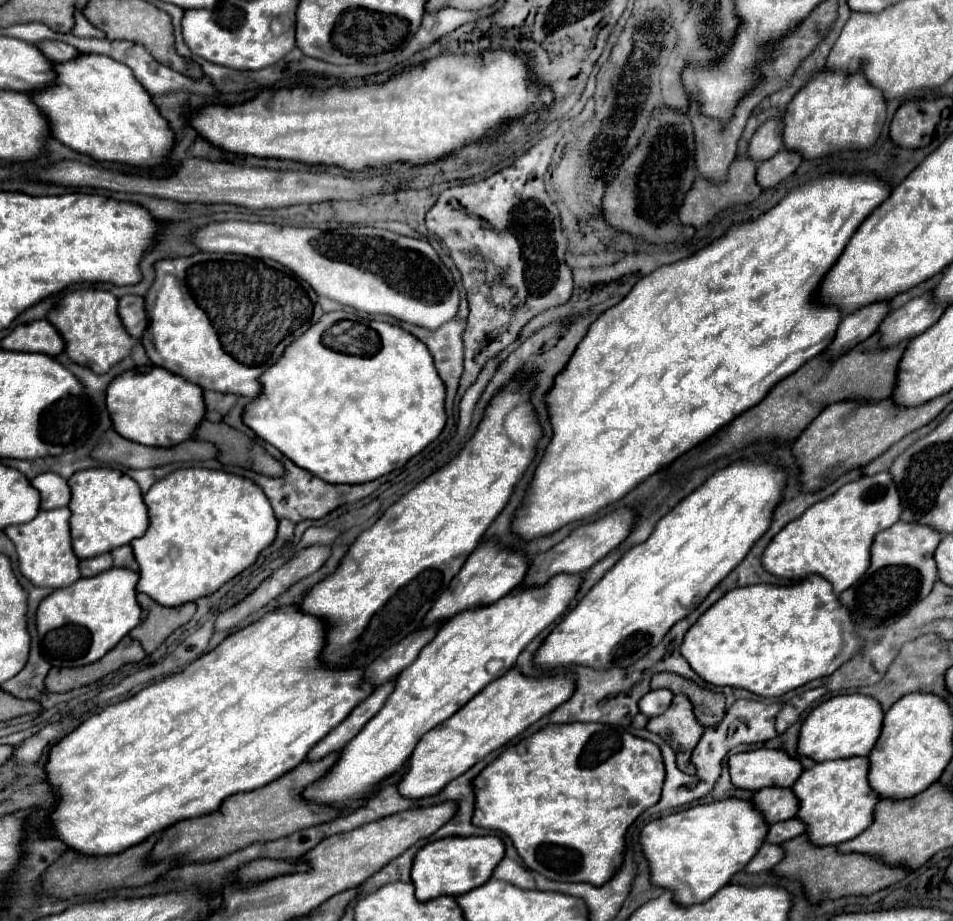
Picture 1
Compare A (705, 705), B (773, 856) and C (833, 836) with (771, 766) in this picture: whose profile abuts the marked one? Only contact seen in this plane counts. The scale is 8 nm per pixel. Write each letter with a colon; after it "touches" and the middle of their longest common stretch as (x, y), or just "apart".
A: apart
B: apart
C: touches (796, 779)

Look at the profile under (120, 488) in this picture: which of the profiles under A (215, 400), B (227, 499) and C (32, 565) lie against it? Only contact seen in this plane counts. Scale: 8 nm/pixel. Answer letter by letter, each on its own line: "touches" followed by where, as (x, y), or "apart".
A: apart
B: touches (148, 519)
C: touches (70, 534)

